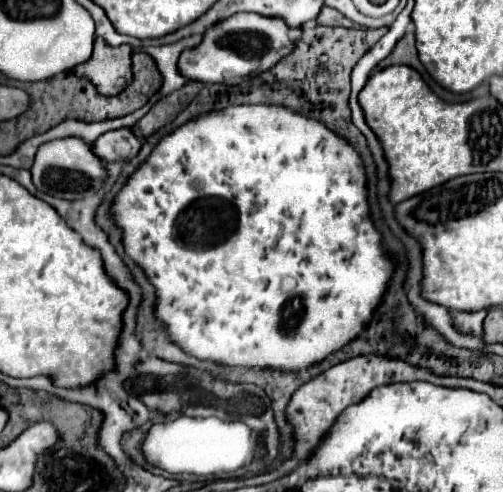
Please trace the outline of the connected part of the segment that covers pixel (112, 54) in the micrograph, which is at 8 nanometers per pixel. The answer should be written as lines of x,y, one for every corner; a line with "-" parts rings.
96,38
92,58
76,68
78,76
90,80
102,96
116,96
132,80
132,48
128,44
114,48

